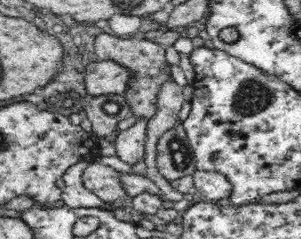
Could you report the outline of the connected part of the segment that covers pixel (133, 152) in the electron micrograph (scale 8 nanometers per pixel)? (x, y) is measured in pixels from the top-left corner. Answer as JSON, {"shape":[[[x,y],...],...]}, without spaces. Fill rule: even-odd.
{"shape":[[[139,118],[135,125],[115,134],[112,139],[116,154],[130,167],[144,159],[147,124],[147,118]]]}

